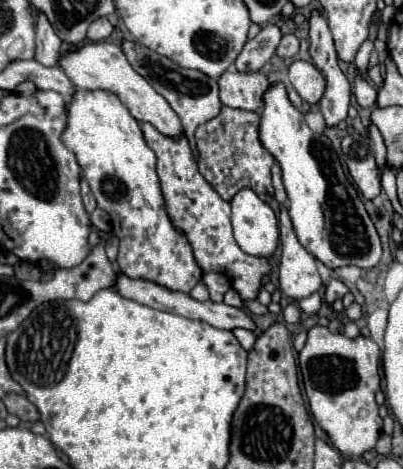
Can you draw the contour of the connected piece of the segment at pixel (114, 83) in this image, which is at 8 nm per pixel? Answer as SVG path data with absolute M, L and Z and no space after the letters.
M105 40L103 42L85 42L79 48L61 54L59 66L69 76L69 80L73 82L73 86L77 90L109 90L129 108L131 116L137 122L149 122L165 136L181 134L183 126L181 126L181 120L177 118L177 114L173 112L173 108L165 102L165 98L161 98L161 94L157 94L149 86L149 82L145 82L145 78L141 78L131 68L123 50L117 44L105 42Z

